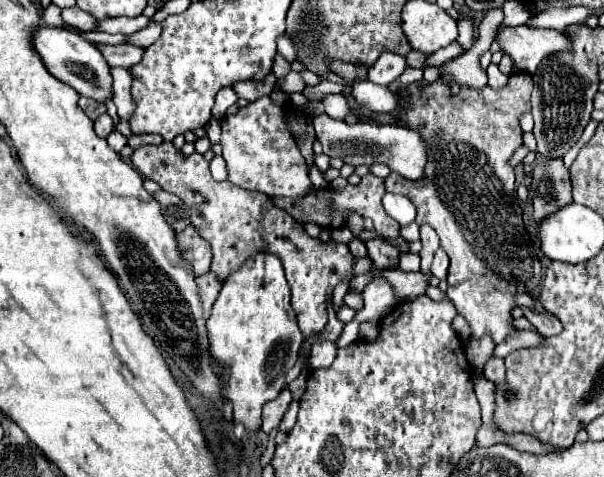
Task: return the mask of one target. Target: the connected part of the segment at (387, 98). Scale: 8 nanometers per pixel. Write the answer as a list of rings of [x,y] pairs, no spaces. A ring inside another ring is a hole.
[[[358,81],[352,85],[352,97],[360,107],[374,113],[390,113],[396,107],[396,95],[388,87],[378,87],[370,81]]]

